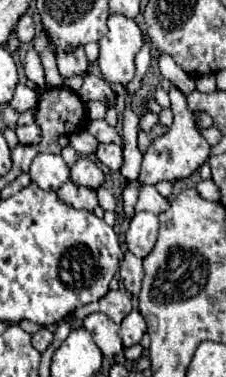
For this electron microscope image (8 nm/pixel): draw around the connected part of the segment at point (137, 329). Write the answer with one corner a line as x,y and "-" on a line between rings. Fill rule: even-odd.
134,309
128,317
124,317
124,321
120,325
120,337
122,337
124,347
140,343
144,333
146,333
146,323
144,323
142,315
138,313
138,309

